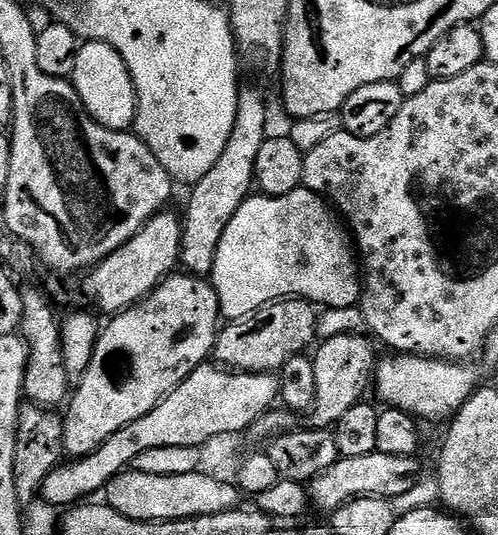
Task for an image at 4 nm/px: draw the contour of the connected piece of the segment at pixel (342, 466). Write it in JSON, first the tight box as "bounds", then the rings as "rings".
{"bounds":[311,453,419,515],"rings":[[[368,453],[354,457],[342,456],[330,467],[326,473],[319,475],[311,483],[311,501],[331,515],[339,507],[357,497],[384,497],[392,499],[399,495],[407,495],[411,487],[415,487],[419,480],[417,474],[417,457],[400,457],[399,455],[383,455],[382,453]]]}

